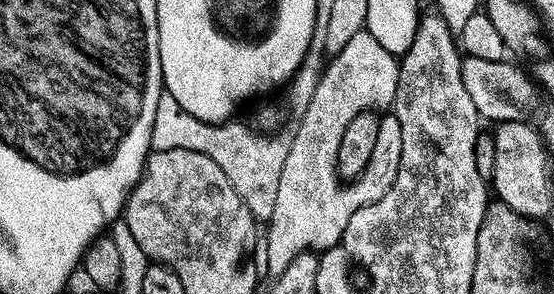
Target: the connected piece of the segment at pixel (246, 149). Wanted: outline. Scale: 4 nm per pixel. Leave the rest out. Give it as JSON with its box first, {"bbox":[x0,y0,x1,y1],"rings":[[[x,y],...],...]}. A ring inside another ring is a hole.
{"bbox":[150,93,294,221],"rings":[[[164,93],[156,105],[150,146],[156,151],[192,149],[196,153],[212,157],[212,161],[216,161],[216,165],[224,169],[228,181],[232,181],[232,189],[240,193],[244,205],[248,205],[255,220],[269,221],[272,209],[276,209],[276,189],[280,189],[280,173],[284,169],[284,161],[288,161],[288,149],[292,149],[294,127],[283,126],[270,134],[259,133],[257,130],[249,131],[244,124],[234,122],[227,121],[221,124],[200,121],[183,109],[176,97]]]}

